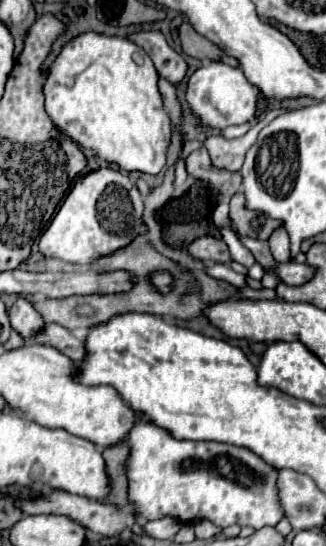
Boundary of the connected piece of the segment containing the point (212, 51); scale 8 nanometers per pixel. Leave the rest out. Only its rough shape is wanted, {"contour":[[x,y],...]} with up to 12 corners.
{"contour":[[188,22],[180,26],[184,54],[220,60],[220,48],[198,36]]}

